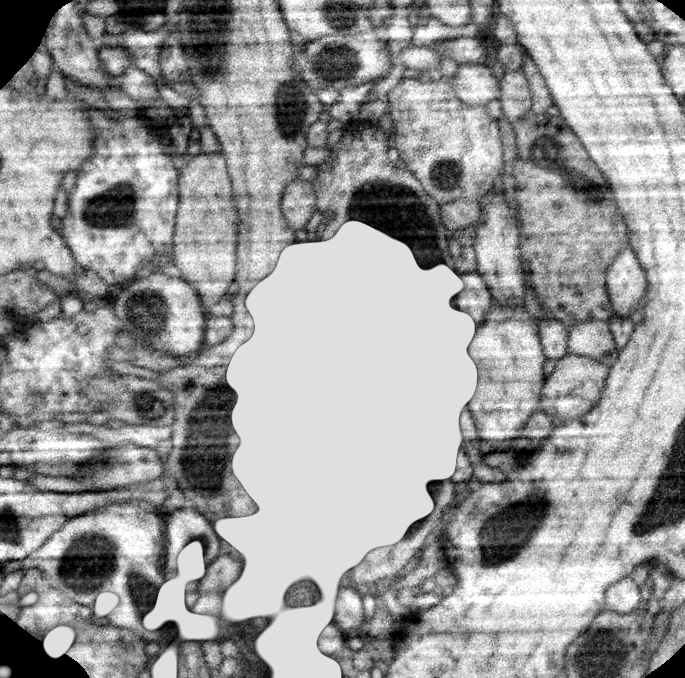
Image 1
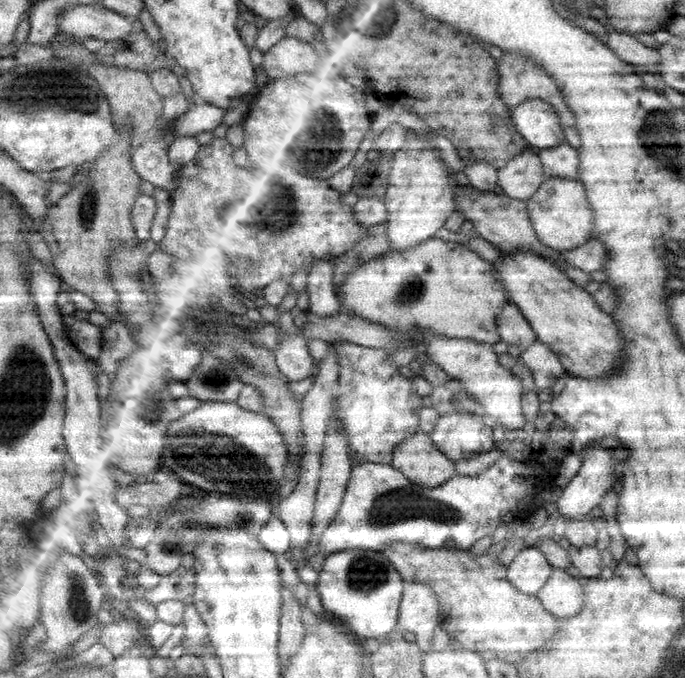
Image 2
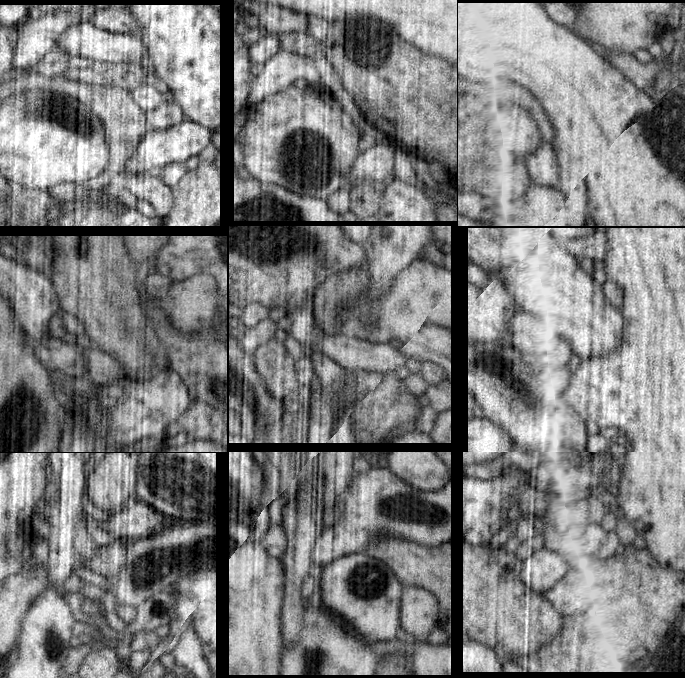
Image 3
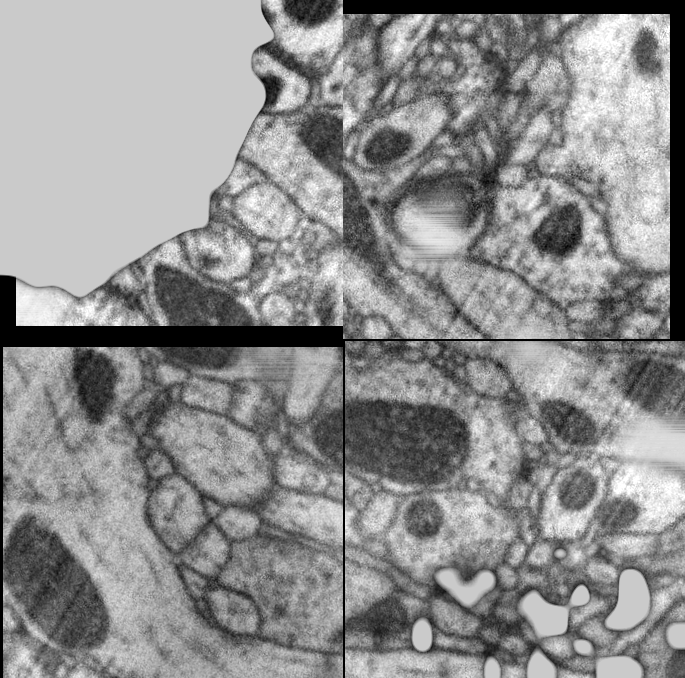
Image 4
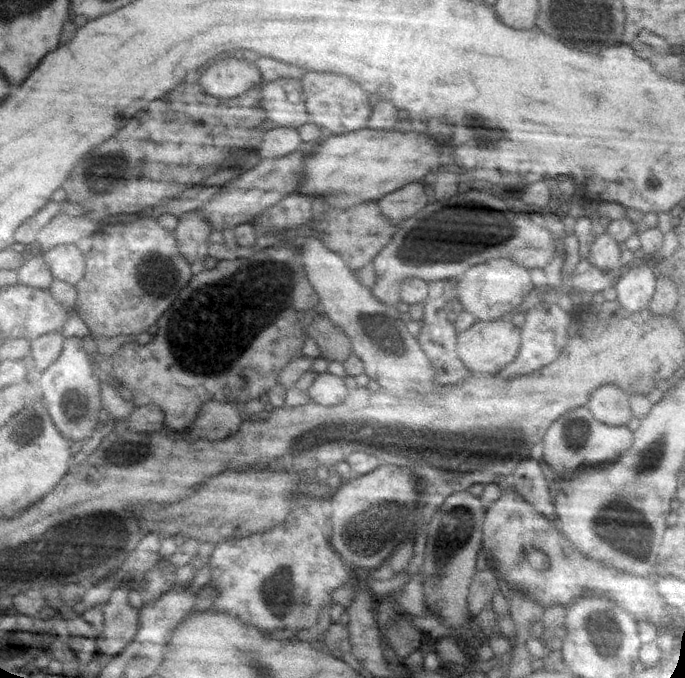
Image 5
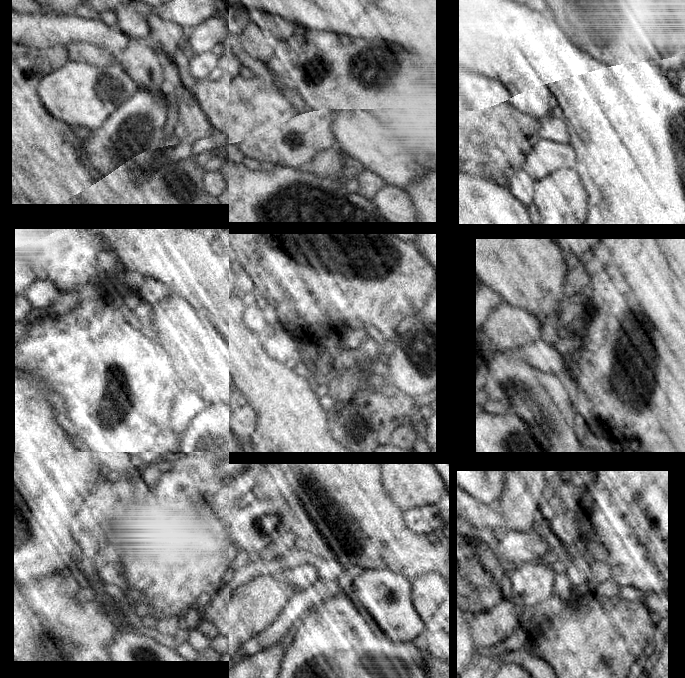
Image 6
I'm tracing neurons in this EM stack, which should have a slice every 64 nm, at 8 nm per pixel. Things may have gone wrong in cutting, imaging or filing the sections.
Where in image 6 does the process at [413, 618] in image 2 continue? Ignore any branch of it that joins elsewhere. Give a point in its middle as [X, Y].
[429, 591]

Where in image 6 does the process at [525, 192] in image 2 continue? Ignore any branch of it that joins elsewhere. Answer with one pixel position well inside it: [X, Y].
[545, 157]

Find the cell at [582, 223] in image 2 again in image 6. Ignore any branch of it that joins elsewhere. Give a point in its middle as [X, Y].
[560, 200]

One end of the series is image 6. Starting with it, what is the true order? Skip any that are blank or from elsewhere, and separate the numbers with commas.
6, 1, 4, 5, 3, 2

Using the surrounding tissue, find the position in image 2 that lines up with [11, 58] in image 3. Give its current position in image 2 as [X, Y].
[23, 40]

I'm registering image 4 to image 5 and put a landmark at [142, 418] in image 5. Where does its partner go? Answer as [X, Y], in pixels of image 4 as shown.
[538, 435]

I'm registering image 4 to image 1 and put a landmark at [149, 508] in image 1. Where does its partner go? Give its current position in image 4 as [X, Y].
[322, 71]

